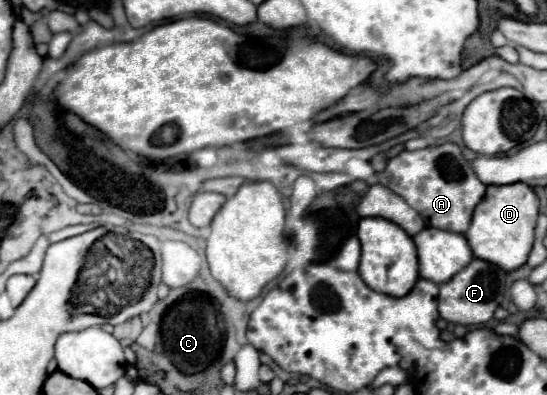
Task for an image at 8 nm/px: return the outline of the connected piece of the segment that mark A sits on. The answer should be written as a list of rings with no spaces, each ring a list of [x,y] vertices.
[[[454,143],[432,145],[418,151],[402,151],[388,161],[380,183],[406,199],[406,203],[410,203],[410,207],[414,207],[414,211],[418,211],[430,227],[460,235],[468,231],[474,207],[486,195],[486,185],[476,177],[470,161],[462,157],[460,147]]]

